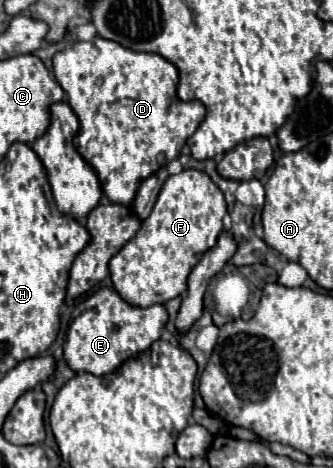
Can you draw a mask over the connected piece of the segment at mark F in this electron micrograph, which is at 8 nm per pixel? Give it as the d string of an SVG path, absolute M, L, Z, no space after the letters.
M188 169L170 175L150 217L142 221L136 237L110 259L114 289L134 307L150 307L184 295L192 267L202 259L206 249L216 245L216 239L224 229L224 215L226 201L222 191L210 181L210 177L206 177L206 173Z

